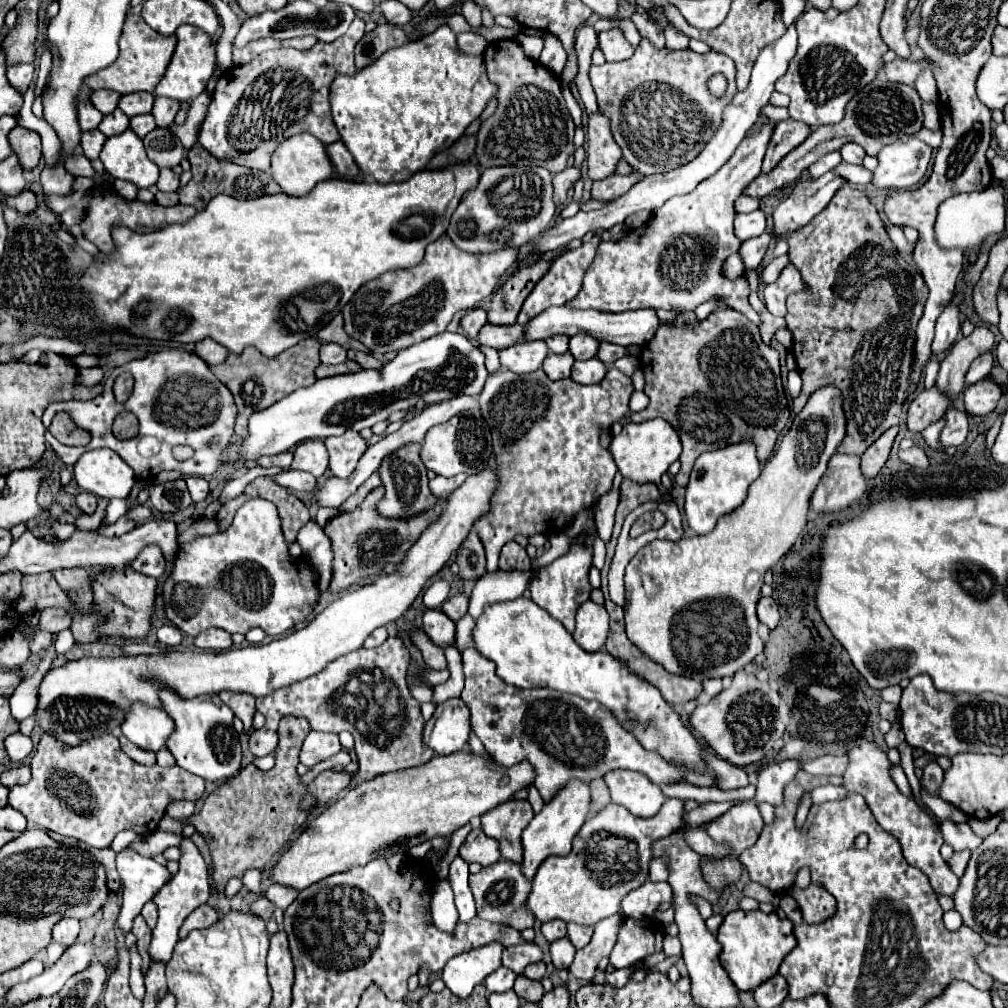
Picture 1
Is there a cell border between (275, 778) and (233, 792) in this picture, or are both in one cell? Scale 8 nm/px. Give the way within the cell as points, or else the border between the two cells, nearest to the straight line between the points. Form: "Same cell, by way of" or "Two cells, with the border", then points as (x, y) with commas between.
Same cell, by way of (260, 786)

